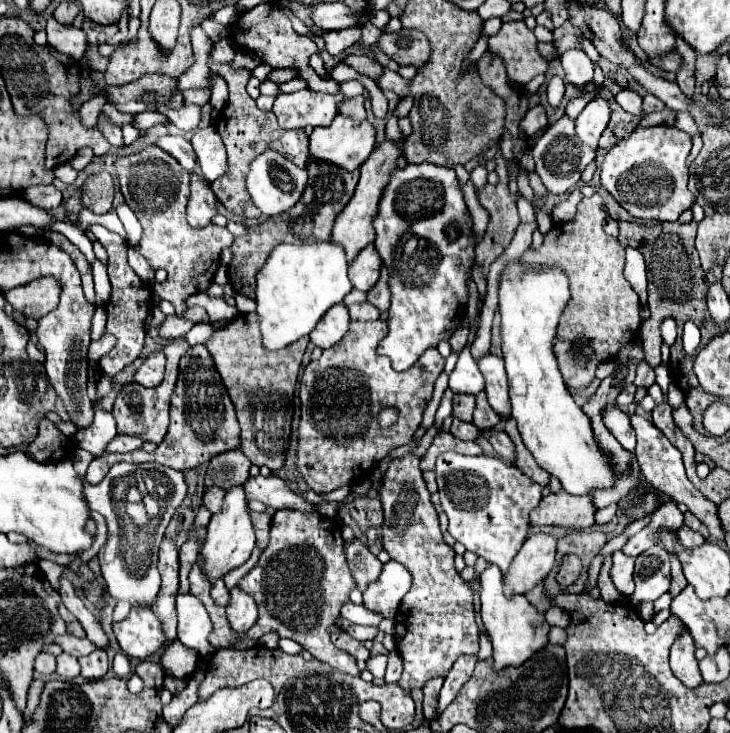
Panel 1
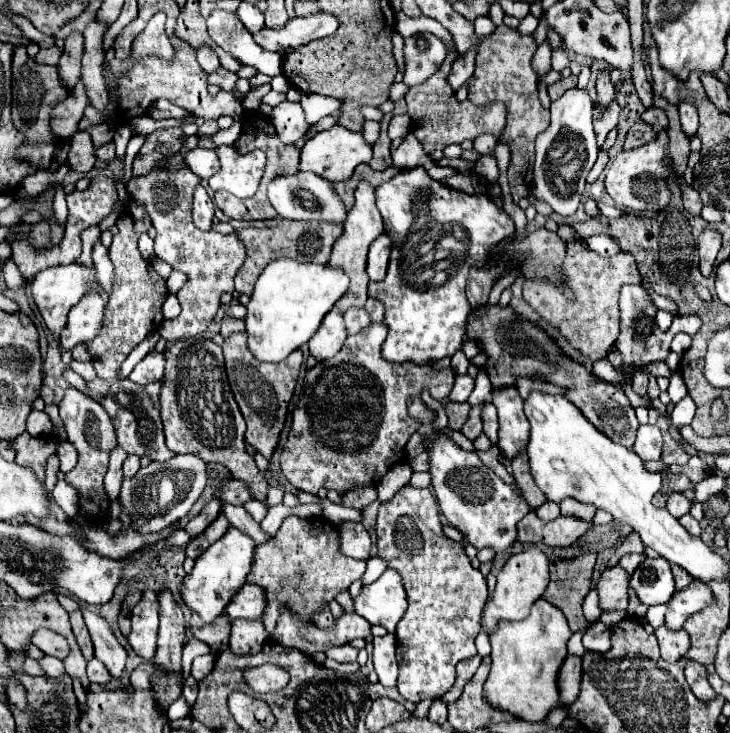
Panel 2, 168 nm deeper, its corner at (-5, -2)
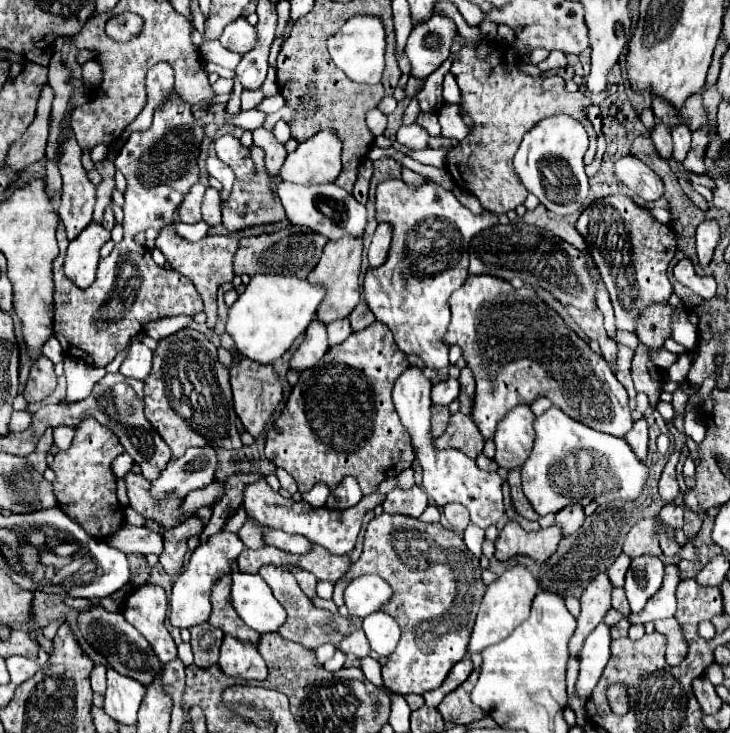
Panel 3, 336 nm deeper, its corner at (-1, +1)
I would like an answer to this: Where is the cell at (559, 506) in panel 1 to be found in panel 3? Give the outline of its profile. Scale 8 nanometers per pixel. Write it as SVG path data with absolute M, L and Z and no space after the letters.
M508 521L500 531L500 537L496 539L494 557L498 561L508 561L516 555L526 555L542 563L556 551L560 539L562 539L562 531L556 525L548 529L540 529L536 533L528 533L516 521Z

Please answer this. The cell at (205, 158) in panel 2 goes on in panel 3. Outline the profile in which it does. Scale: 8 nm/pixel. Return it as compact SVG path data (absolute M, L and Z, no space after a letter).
M214 153L208 157L208 161L206 161L206 167L208 167L208 173L210 173L210 177L214 177L214 179L218 179L220 183L222 183L223 190L220 192L220 199L226 200L230 196L230 189L232 189L232 185L234 185L234 171L224 163L224 161L220 161Z

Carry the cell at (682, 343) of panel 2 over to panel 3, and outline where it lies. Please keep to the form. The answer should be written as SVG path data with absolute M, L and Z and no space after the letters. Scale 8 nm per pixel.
M678 311L674 315L674 341L682 343L688 349L694 349L698 345L699 329L688 321L688 315L684 311Z

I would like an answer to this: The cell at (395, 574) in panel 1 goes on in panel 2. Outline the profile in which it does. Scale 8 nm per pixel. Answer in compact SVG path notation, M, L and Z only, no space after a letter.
M388 568L376 582L362 586L354 606L356 614L366 618L370 624L384 626L388 632L394 632L408 606L402 576Z

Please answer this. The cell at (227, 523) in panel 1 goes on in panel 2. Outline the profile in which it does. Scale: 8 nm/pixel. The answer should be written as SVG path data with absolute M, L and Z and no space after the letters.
M228 528L228 532L220 540L216 540L200 558L196 558L192 574L184 578L182 598L186 606L198 612L204 622L214 622L216 616L224 612L236 590L242 588L242 584L246 582L246 576L254 562L254 550L256 544L250 536L240 532L238 528Z

